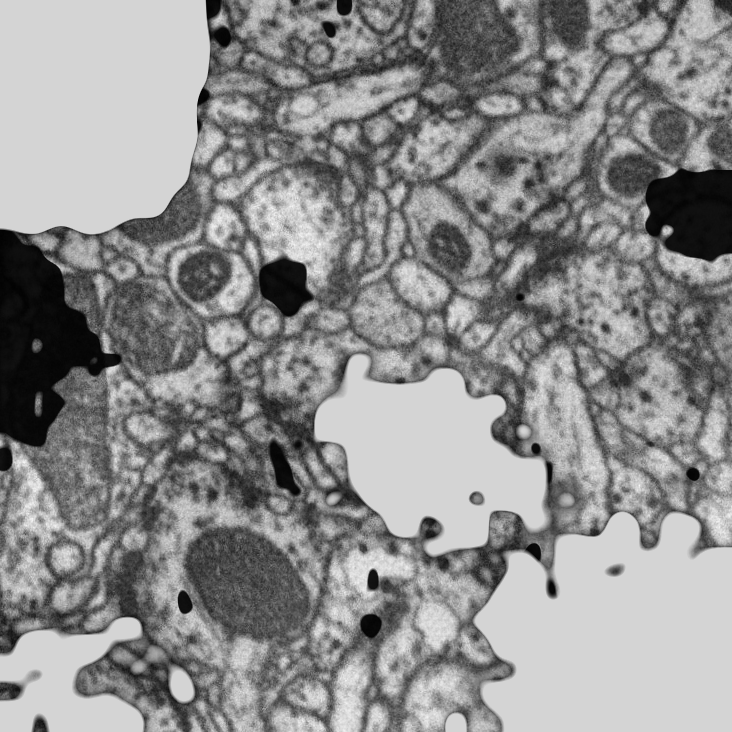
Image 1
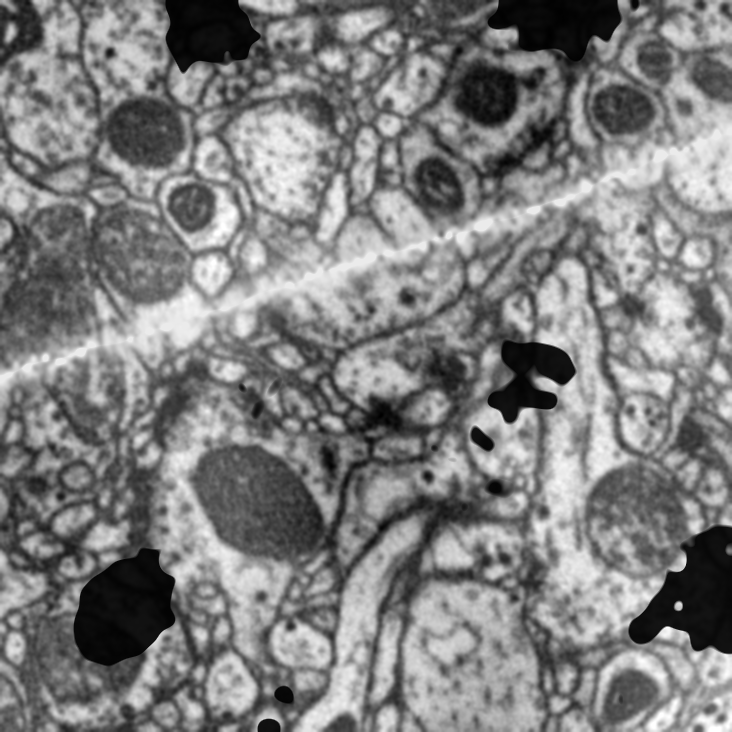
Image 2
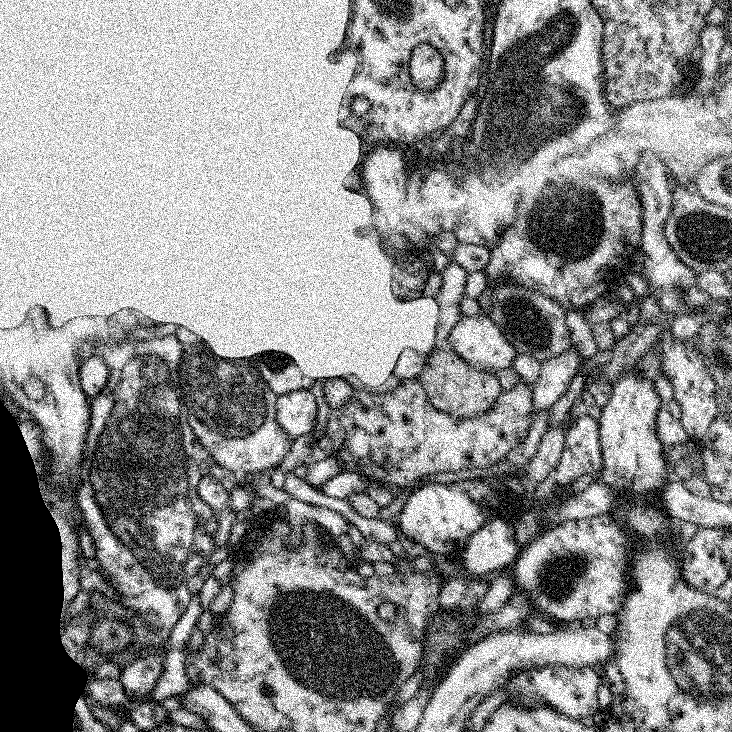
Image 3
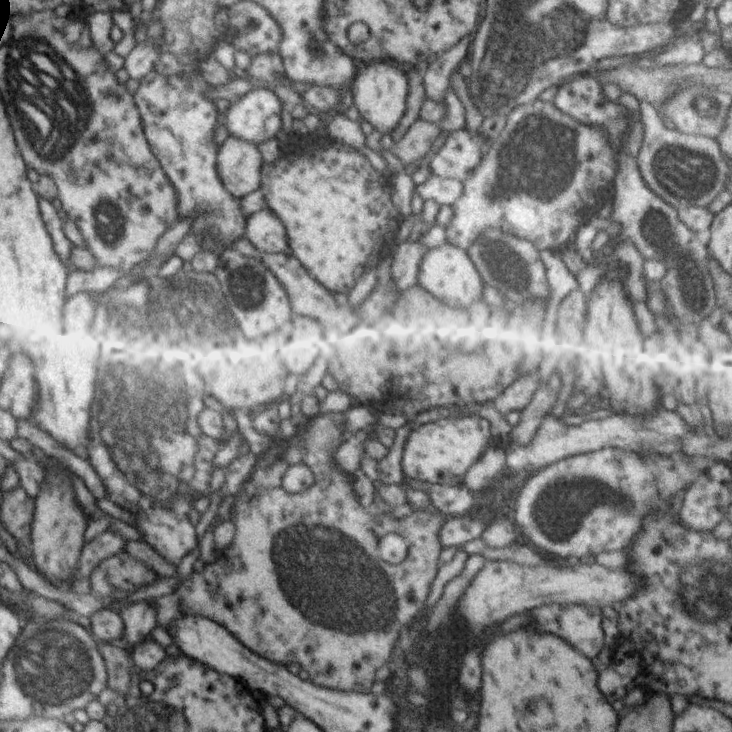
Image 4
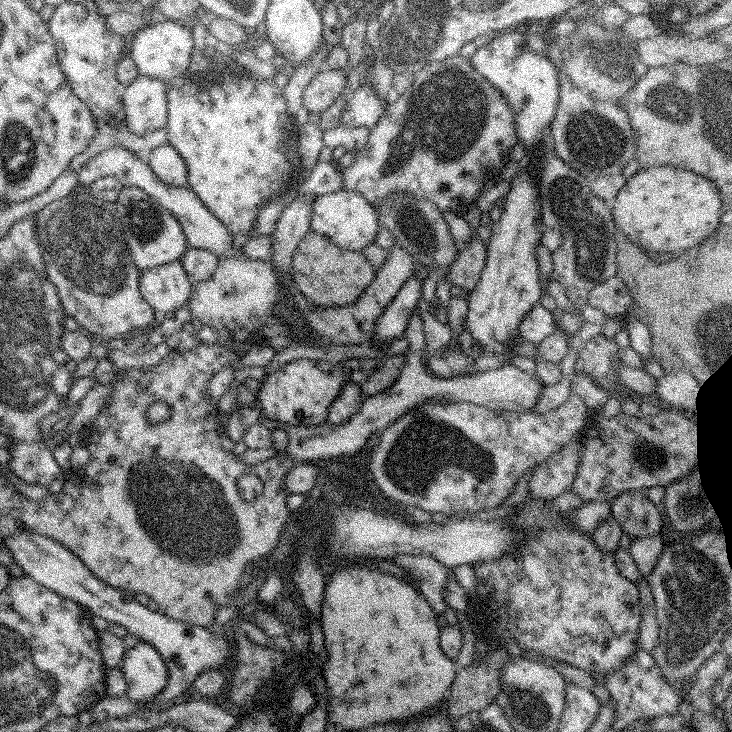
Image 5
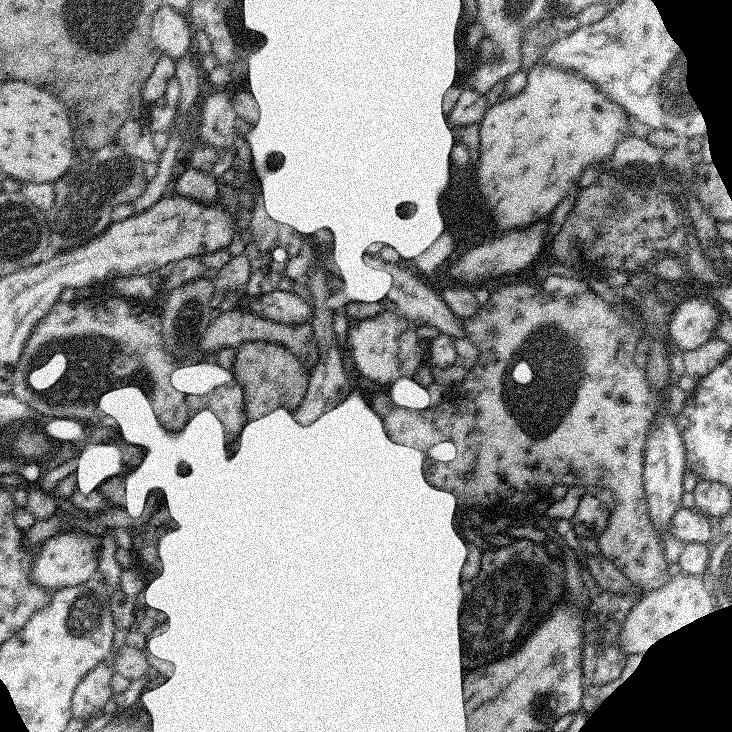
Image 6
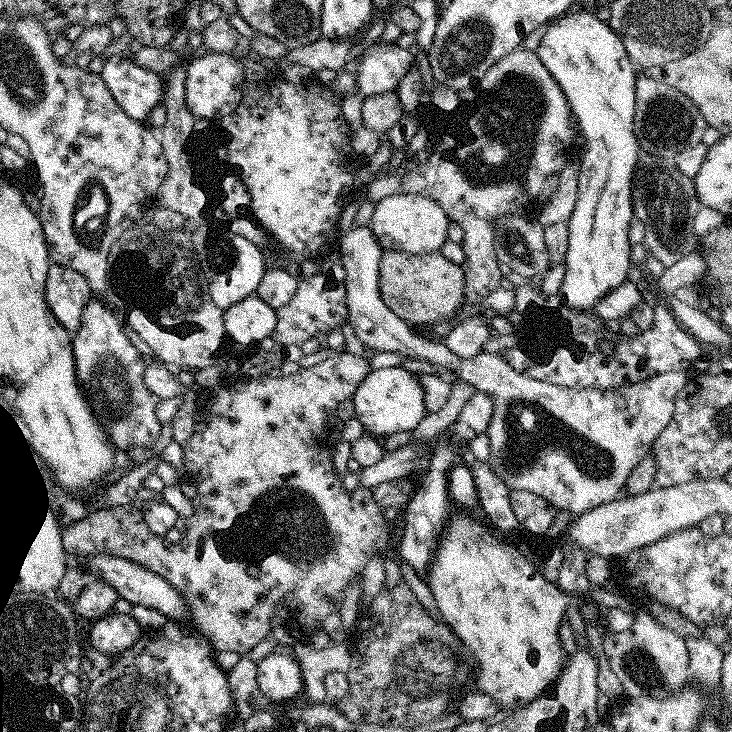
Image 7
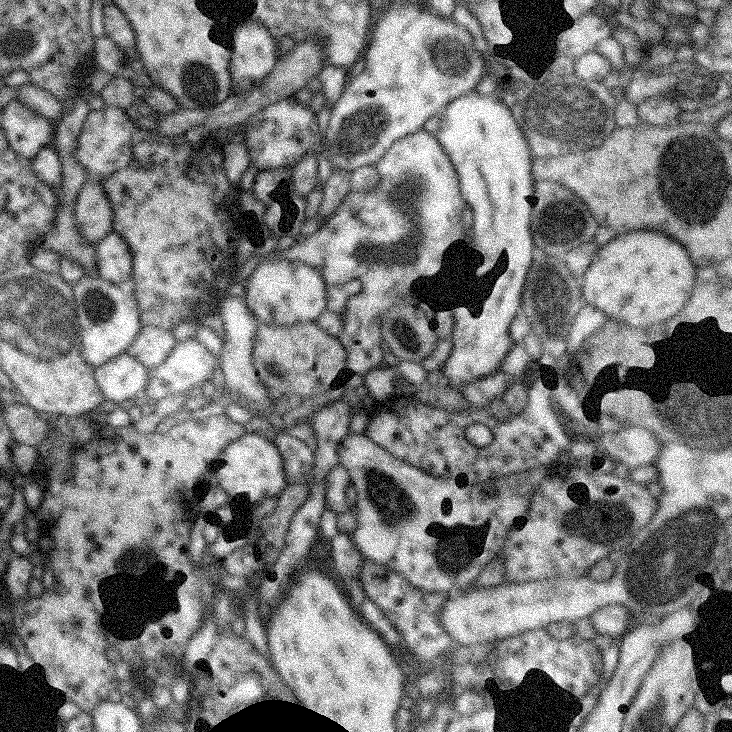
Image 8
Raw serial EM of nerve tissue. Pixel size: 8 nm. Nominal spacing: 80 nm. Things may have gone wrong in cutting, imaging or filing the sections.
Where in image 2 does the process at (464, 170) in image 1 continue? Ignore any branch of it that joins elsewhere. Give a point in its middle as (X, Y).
(494, 105)

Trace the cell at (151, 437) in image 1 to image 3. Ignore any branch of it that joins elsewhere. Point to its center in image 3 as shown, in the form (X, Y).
(211, 491)

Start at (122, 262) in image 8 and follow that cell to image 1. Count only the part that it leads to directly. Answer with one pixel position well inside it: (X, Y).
(225, 228)

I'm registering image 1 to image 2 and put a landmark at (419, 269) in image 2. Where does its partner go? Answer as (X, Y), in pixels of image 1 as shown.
(404, 347)

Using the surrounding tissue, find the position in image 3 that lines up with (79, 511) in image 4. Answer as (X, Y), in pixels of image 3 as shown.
(74, 573)

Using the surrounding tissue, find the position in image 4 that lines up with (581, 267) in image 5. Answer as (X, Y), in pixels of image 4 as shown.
(679, 300)

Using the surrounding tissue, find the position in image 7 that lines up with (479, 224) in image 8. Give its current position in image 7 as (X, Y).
(585, 135)

